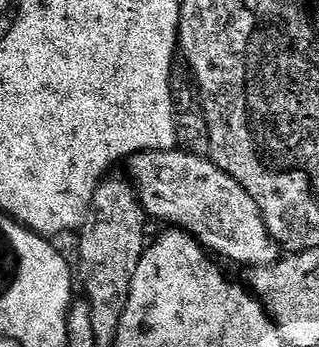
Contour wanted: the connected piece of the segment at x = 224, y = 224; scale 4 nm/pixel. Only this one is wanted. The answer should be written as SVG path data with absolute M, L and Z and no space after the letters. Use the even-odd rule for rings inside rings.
M183 148L154 150L133 154L130 165L132 165L131 181L138 184L139 200L149 219L157 218L160 222L168 222L164 224L169 227L183 228L192 237L197 238L201 246L213 255L221 259L229 258L232 262L241 262L242 265L248 266L247 268L272 266L280 261L282 251L270 236L258 204L254 204L252 197L230 175L213 164L211 157L201 156L199 153L189 152Z

